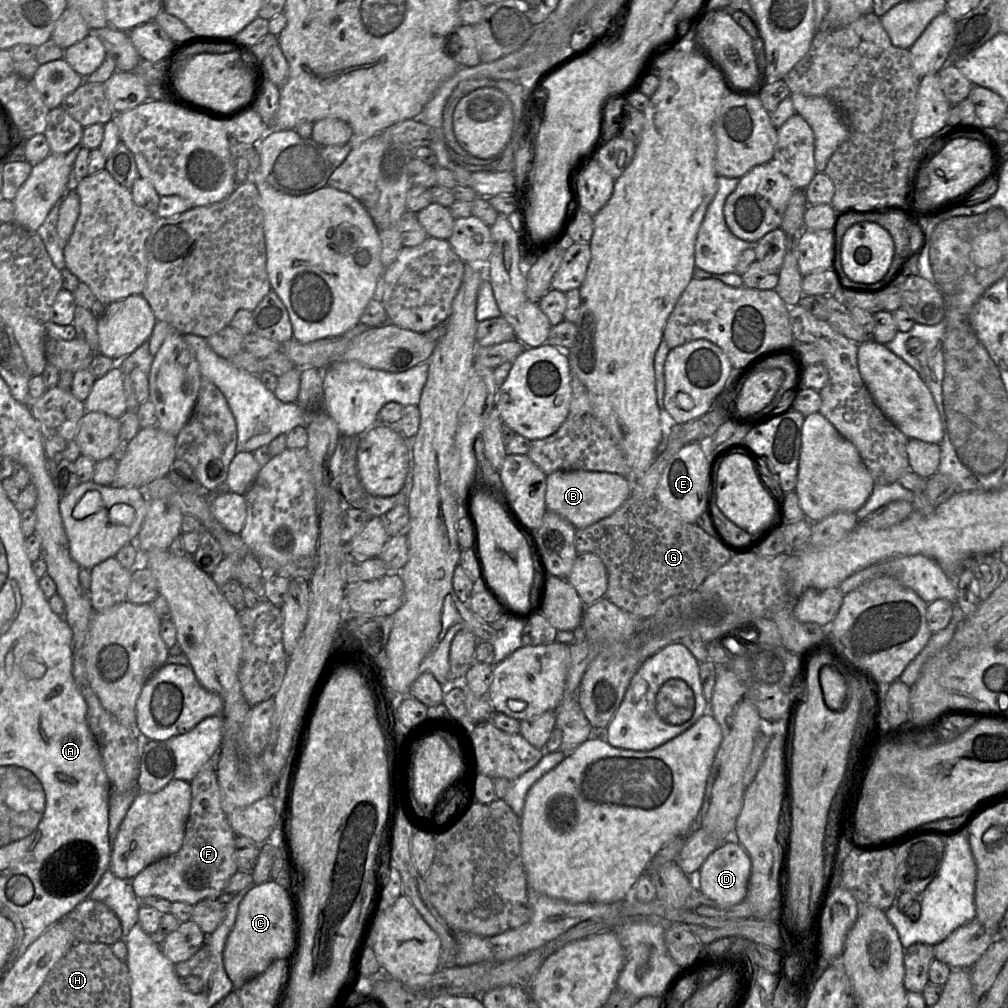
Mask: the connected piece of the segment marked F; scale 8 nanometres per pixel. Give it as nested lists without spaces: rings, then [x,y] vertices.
[[[214,762],[206,764],[190,781],[190,786],[191,806],[182,846],[177,853],[158,859],[131,880],[138,899],[158,896],[171,903],[180,901],[195,906],[202,900],[216,900],[238,871],[236,834],[222,809]]]

